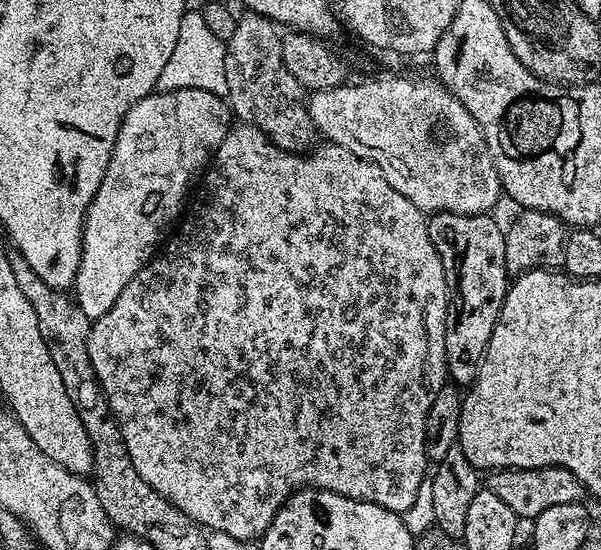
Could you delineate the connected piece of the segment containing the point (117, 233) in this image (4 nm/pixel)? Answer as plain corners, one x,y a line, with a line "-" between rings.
192,88
172,92
156,90
141,98
141,102
137,102
129,114
125,114
109,166
105,170
105,178
101,178
101,186
97,186
97,194
93,194
93,202
87,207
87,217
83,223
83,249
75,275
73,299
91,321
101,318
101,314
105,314
105,310
117,302
121,290
129,286
132,278
172,235
192,191
191,179
195,175
196,179
208,167
209,158
219,149
232,124
233,116
224,97
209,94
209,90

